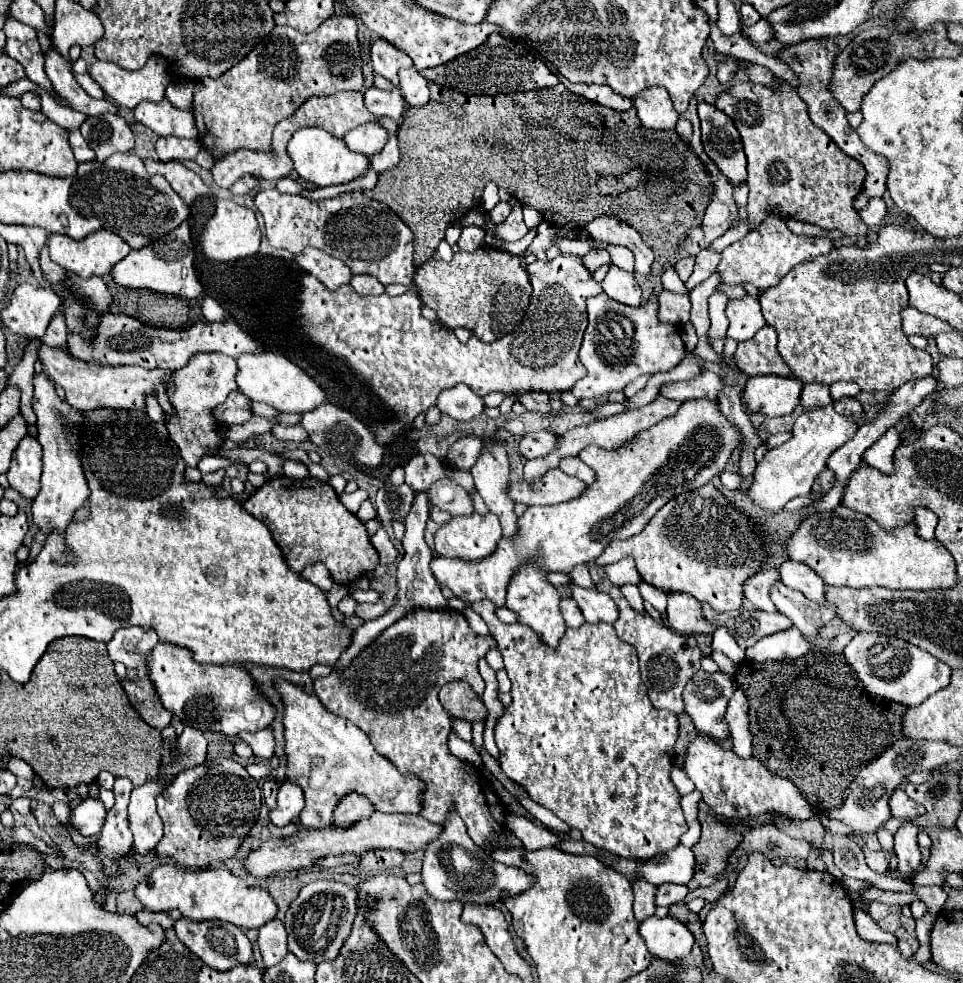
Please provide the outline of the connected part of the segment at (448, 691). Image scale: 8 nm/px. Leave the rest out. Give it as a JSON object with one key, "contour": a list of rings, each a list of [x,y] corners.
{"contour":[[[464,680],[448,682],[440,690],[440,702],[452,718],[464,718],[468,722],[486,718],[484,702],[476,692],[472,692],[472,686]]]}

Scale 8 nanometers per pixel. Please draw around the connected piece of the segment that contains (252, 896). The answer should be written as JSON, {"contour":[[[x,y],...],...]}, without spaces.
{"contour":[[[166,862],[160,864],[146,880],[136,886],[136,896],[140,898],[144,908],[152,912],[178,908],[184,918],[190,918],[194,922],[218,918],[224,922],[232,922],[242,930],[260,928],[266,924],[266,920],[274,920],[278,914],[278,904],[268,890],[260,886],[250,886],[226,868],[194,872]]]}

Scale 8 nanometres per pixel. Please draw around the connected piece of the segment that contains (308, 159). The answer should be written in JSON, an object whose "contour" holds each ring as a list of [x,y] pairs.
{"contour":[[[302,128],[302,130],[298,130],[288,144],[288,154],[292,156],[294,170],[300,174],[300,178],[314,184],[314,186],[320,186],[320,188],[354,182],[360,176],[364,176],[366,170],[370,168],[368,156],[352,152],[344,144],[342,138],[336,138],[330,132],[324,132],[322,128]]]}

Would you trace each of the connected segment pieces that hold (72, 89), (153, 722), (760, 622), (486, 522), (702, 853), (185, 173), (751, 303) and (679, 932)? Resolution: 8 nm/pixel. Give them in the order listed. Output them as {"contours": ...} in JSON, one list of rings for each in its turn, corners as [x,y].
{"contours":[[[[50,44],[50,48],[44,52],[46,58],[46,74],[54,86],[54,92],[62,96],[70,108],[84,112],[88,116],[98,116],[98,114],[118,114],[118,106],[114,106],[110,100],[96,100],[84,92],[84,88],[76,82],[70,66],[72,62],[60,52],[56,52],[56,46]]],[[[148,676],[144,680],[138,678],[136,682],[130,682],[126,678],[126,680],[122,680],[122,686],[128,694],[130,704],[136,708],[136,712],[140,714],[140,718],[144,722],[148,722],[150,726],[154,726],[158,730],[162,730],[164,726],[170,724],[172,712],[168,712],[160,704],[160,698],[156,696],[156,688],[152,688],[152,680],[148,680]]],[[[740,610],[730,620],[730,634],[738,642],[738,646],[748,648],[754,646],[760,638],[768,634],[776,634],[788,630],[792,622],[782,614],[768,614],[762,610]]],[[[474,512],[472,516],[454,516],[448,524],[440,526],[440,530],[434,536],[434,544],[440,556],[460,558],[464,562],[480,562],[494,554],[500,538],[502,538],[502,528],[500,528],[500,520],[494,514],[480,516]]],[[[704,802],[698,804],[698,820],[702,824],[702,836],[692,852],[704,874],[718,876],[728,866],[728,856],[742,842],[742,834],[718,822]]],[[[151,159],[144,160],[145,168],[150,176],[161,174],[168,180],[172,190],[186,202],[190,204],[198,196],[208,196],[210,188],[200,180],[196,172],[186,168],[182,162],[154,161]]],[[[742,296],[740,300],[730,300],[726,308],[726,316],[730,320],[728,324],[728,336],[742,342],[750,340],[766,322],[760,312],[760,302],[756,296]]],[[[670,916],[646,918],[640,924],[640,934],[652,956],[670,962],[684,958],[694,944],[694,936],[690,934],[690,930]]]]}

